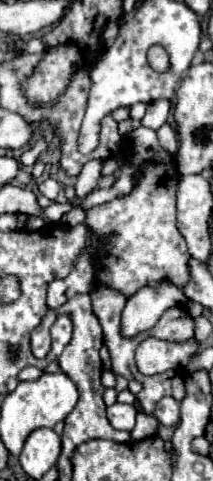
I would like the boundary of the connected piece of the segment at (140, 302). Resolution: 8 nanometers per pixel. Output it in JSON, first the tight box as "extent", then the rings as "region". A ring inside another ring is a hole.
{"extent":[120,280,188,338],"region":[[[166,280],[156,288],[142,288],[126,302],[120,334],[124,338],[134,338],[136,334],[150,330],[168,308],[186,306],[186,302],[188,298],[184,292]]]}

